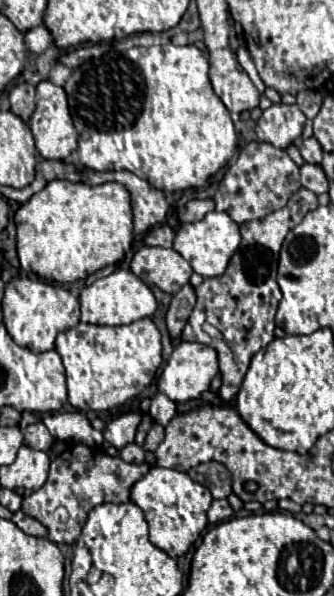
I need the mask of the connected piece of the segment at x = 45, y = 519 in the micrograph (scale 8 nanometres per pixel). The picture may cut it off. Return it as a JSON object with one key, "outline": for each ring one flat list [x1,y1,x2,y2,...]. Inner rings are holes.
{"outline":[[73,445,65,453,61,453,53,463,49,471,49,479,41,491,35,491,31,495,24,496,22,511,26,515,35,517,49,529,49,539,55,543,73,543,77,535,81,533,81,527,87,519,87,513,103,503,125,503,129,501,129,487,141,479,151,467,147,463,143,465,127,465,119,457,111,457,103,451,91,449,87,445],[59,507,65,507,69,517,67,521,57,521,55,511]]}

